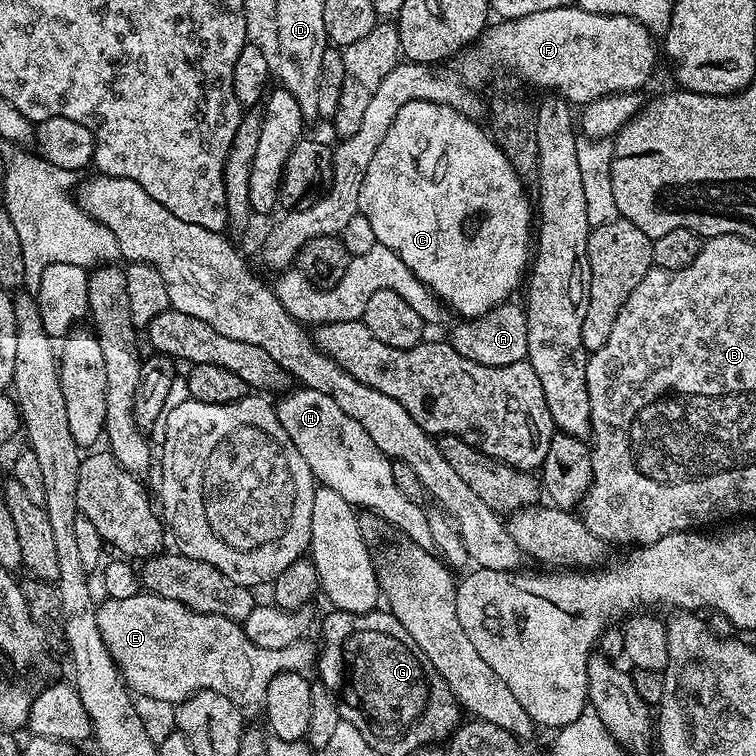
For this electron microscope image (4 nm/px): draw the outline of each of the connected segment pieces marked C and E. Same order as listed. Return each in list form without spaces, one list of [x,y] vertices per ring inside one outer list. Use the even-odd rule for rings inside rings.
[[[406,102],[390,122],[382,146],[374,150],[358,194],[359,213],[370,222],[377,243],[398,254],[460,318],[475,318],[511,301],[512,291],[525,283],[534,252],[534,204],[528,201],[529,189],[491,135],[476,123],[448,104]]]
[[[139,594],[104,602],[96,613],[98,626],[124,683],[137,697],[149,696],[169,706],[205,690],[222,694],[241,706],[259,705],[278,674],[307,673],[308,667],[318,660],[317,649],[312,649],[308,642],[291,644],[282,650],[263,648],[244,633],[237,621],[209,612],[194,612],[177,600]]]

